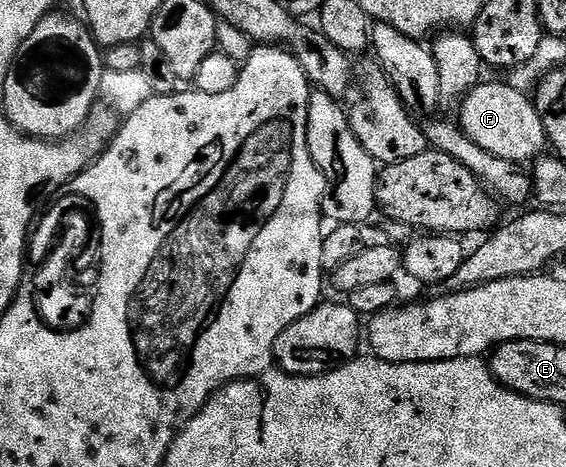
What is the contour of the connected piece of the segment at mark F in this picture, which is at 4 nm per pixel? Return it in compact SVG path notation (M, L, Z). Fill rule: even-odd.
M487 81L475 86L462 101L459 110L461 130L472 141L479 143L483 151L491 151L491 155L499 155L499 159L529 163L542 156L547 149L547 138L530 94L515 91L515 87L507 83L501 82L500 85L497 81Z

